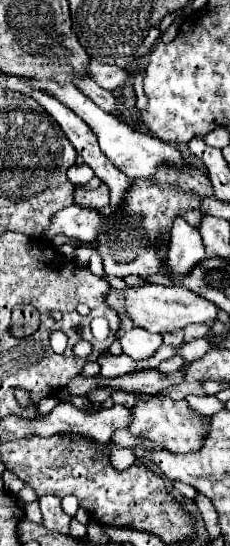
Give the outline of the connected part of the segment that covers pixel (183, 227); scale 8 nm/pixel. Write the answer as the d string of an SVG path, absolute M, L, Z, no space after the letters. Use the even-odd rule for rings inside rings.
M175 218L169 242L169 268L173 274L189 272L199 260L205 258L205 246L199 230L193 228L185 218Z

